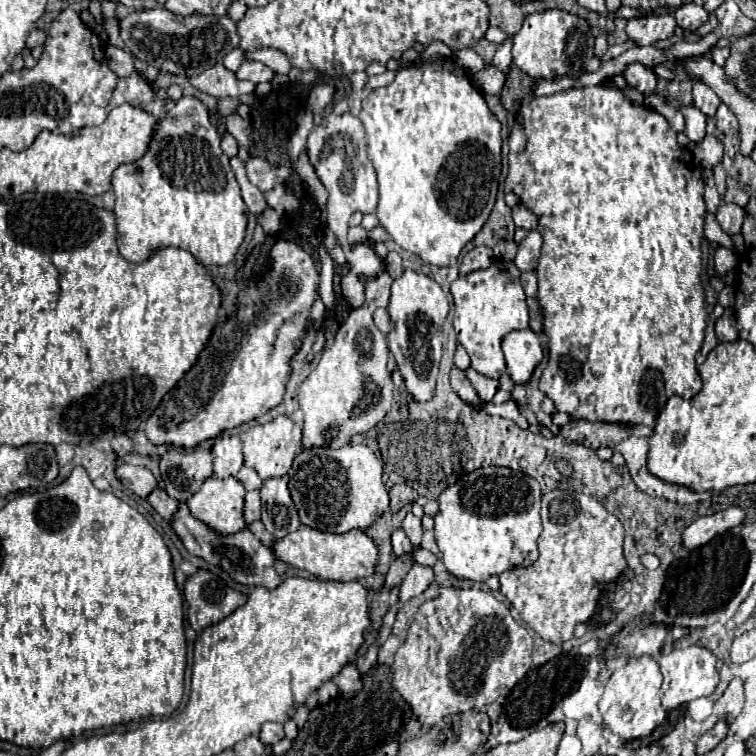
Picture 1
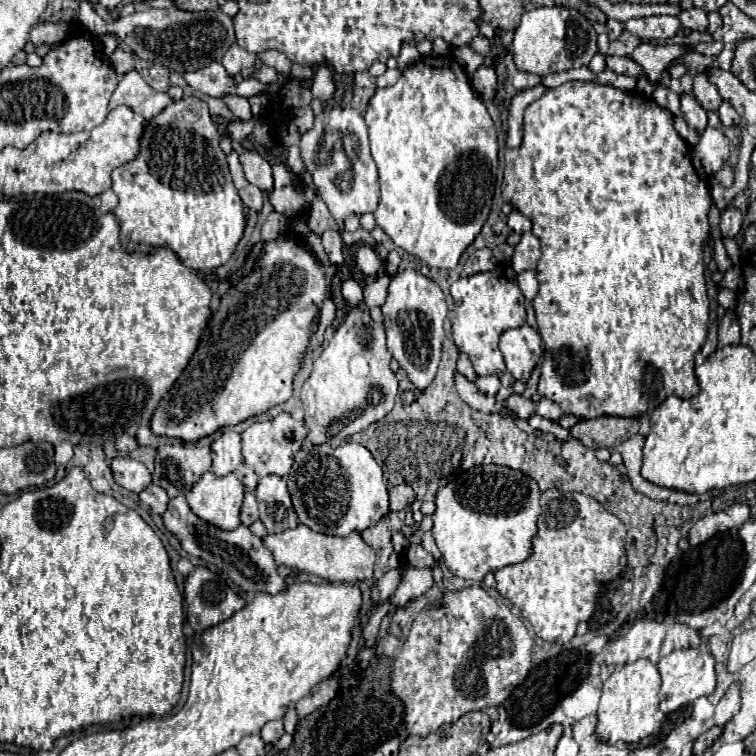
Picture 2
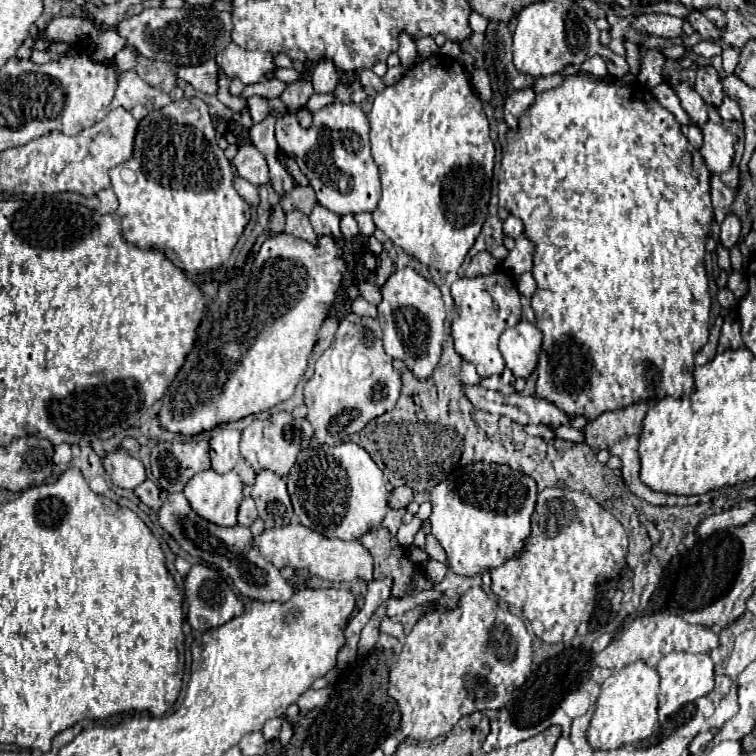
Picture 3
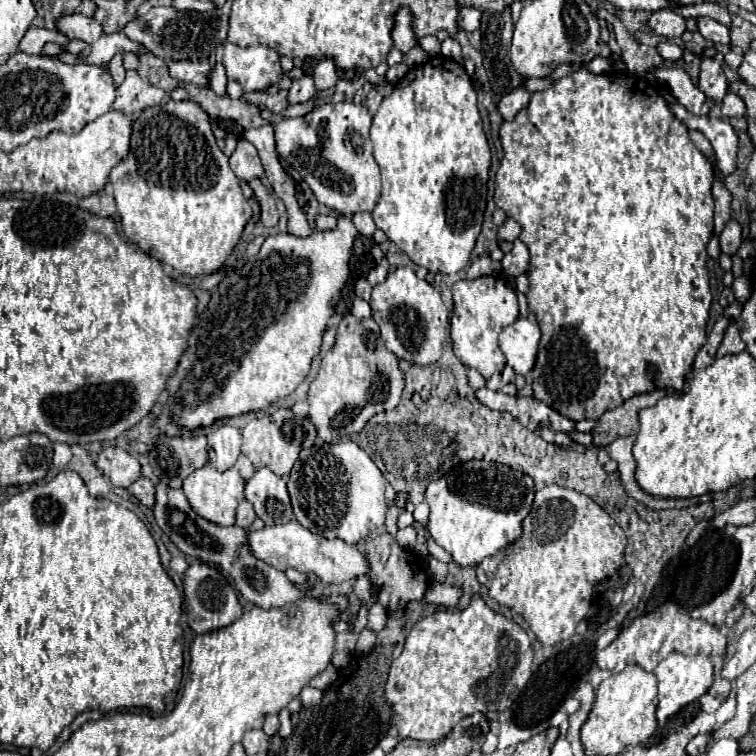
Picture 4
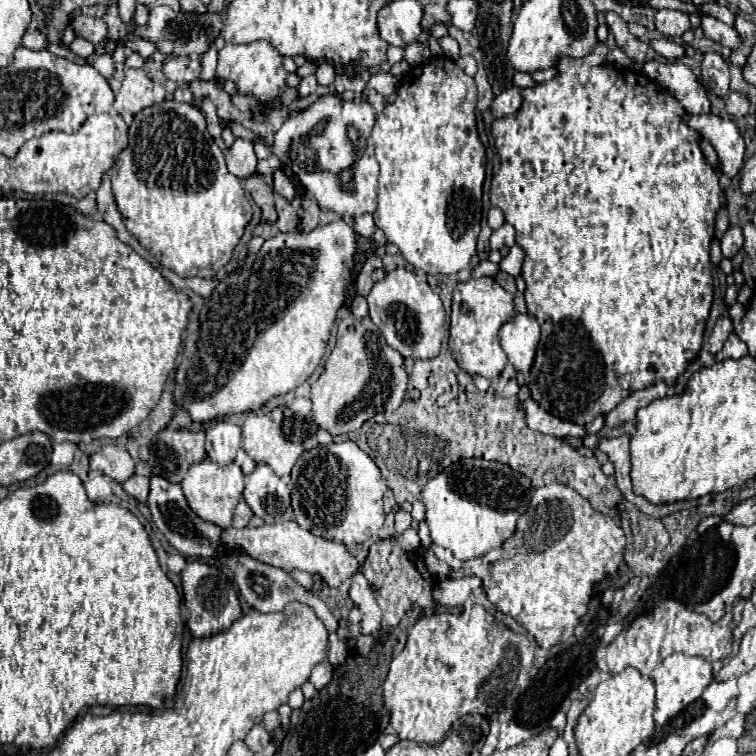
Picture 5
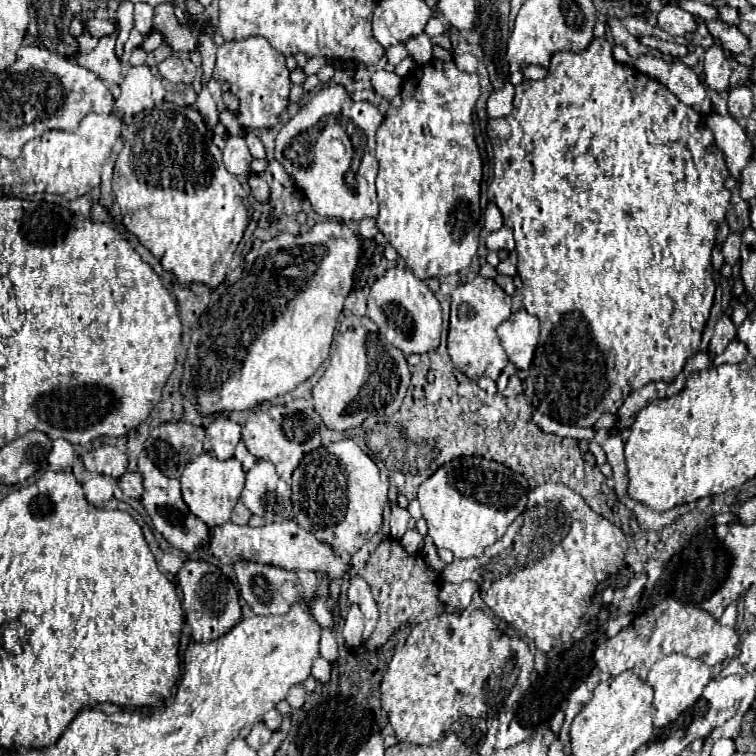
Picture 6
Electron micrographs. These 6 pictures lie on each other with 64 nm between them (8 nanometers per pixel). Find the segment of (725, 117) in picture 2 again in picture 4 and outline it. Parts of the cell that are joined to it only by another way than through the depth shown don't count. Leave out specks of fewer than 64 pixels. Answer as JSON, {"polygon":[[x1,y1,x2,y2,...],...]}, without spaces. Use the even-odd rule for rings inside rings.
{"polygon":[[728,92,722,102,724,102,724,104,722,104,722,114,724,114,724,116,736,118,736,116,744,116,744,114,746,114,746,104,744,104,744,100,742,100,738,94]]}

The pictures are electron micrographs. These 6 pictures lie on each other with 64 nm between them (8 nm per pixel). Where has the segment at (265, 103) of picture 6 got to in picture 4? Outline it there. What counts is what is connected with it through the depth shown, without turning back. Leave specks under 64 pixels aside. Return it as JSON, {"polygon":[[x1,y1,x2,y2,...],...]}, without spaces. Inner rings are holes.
{"polygon":[[226,42,222,64,228,80,240,82,242,90,266,92,270,86,278,84,284,78,278,52,266,44,240,48]]}

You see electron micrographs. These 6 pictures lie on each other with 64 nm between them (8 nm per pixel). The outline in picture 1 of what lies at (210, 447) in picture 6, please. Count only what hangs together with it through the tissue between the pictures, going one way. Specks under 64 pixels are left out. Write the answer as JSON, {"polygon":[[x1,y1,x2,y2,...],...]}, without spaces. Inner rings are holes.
{"polygon":[[222,432,220,436,216,436,212,446,212,458,216,478,236,476,242,466,242,442,238,434]]}

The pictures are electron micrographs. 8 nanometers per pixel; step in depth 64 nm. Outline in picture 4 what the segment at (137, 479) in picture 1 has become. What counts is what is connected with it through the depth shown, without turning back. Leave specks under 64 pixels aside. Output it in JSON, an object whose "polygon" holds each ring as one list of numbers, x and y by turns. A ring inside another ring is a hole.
{"polygon":[[108,446,96,456,96,468,110,478,114,486,128,488,136,478,140,478,140,464,126,450,118,446]]}

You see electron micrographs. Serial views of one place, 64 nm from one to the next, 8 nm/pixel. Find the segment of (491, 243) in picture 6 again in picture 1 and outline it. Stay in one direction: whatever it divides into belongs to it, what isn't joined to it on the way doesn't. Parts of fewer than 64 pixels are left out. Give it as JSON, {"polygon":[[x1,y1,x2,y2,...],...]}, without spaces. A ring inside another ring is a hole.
{"polygon":[[514,206,512,208,512,218,514,218,514,224,516,224,516,228,526,228,526,230,534,230,536,228,536,224,538,224,538,218,530,212,530,210,526,210,524,206]]}

